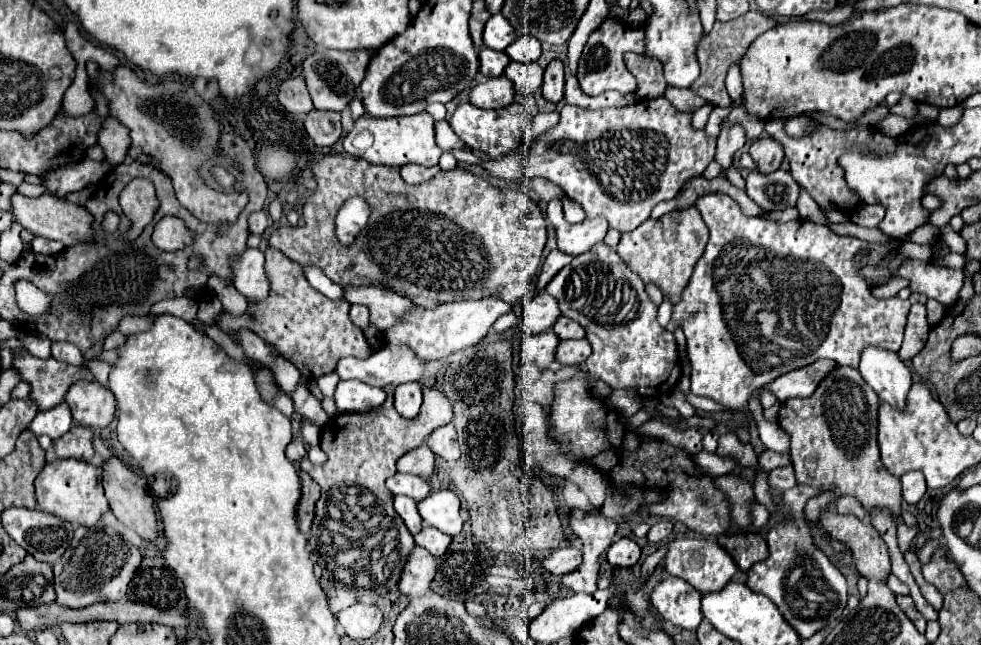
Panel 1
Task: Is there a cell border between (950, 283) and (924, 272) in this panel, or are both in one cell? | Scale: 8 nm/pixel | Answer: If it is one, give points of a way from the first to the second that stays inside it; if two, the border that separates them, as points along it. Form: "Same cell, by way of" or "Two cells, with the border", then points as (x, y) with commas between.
Same cell, by way of (935, 281)

